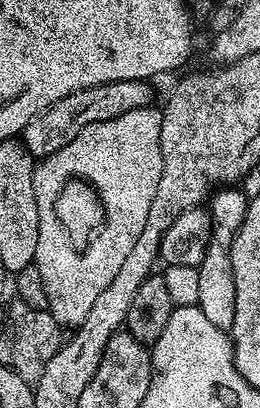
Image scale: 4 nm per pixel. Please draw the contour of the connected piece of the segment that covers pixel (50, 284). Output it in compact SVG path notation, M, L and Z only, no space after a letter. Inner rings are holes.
M152 106L139 108L106 122L94 122L82 129L74 142L62 146L62 150L54 150L54 154L43 157L35 165L33 188L38 206L38 242L34 266L42 276L42 286L46 286L47 309L61 326L78 326L86 314L90 314L90 306L94 306L98 294L114 282L114 274L118 274L126 254L134 250L134 242L138 242L142 226L146 226L146 218L158 190L158 178L162 174L162 164L146 164L148 154L162 156L162 115L154 109ZM134 116L144 116L144 120L140 120L140 128L136 128L138 122L132 120ZM72 172L95 181L95 189L105 207L104 224L81 255L76 255L69 248L68 239L62 235L52 212L57 189L65 176Z

